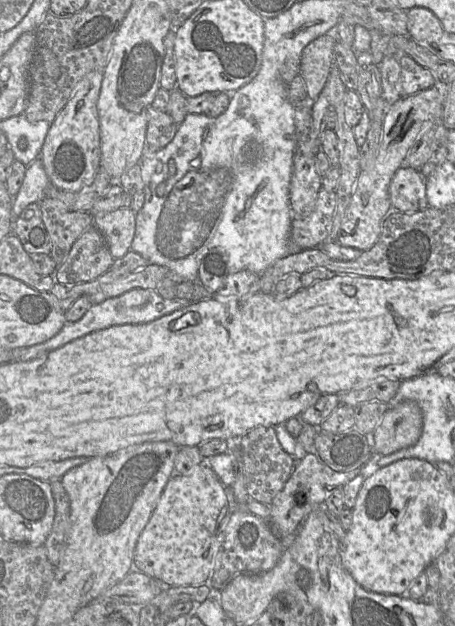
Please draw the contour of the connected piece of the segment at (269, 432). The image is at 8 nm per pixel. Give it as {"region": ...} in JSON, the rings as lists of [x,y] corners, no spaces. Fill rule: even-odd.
{"region":[[[273,426],[252,429],[237,441],[244,466],[245,484],[250,498],[270,505],[283,490],[295,466],[296,459],[281,446]]]}

